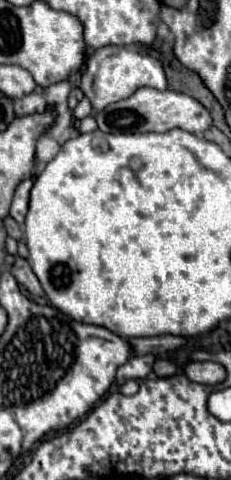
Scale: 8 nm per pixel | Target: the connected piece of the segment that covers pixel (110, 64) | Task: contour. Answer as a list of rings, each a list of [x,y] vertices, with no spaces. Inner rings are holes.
[[[107,45],[89,55],[87,71],[81,77],[81,91],[89,97],[95,111],[103,111],[107,105],[131,97],[141,87],[167,89],[167,79],[161,61],[153,59],[146,52],[141,53],[141,49],[137,50],[137,45],[131,45],[130,48]]]

